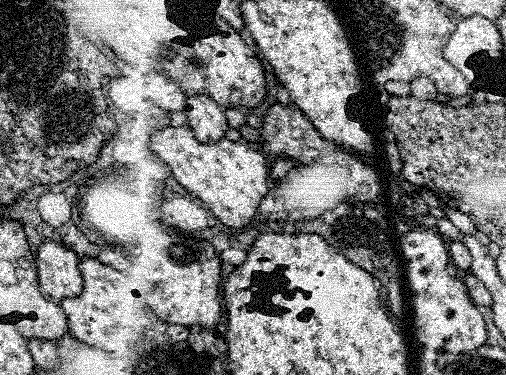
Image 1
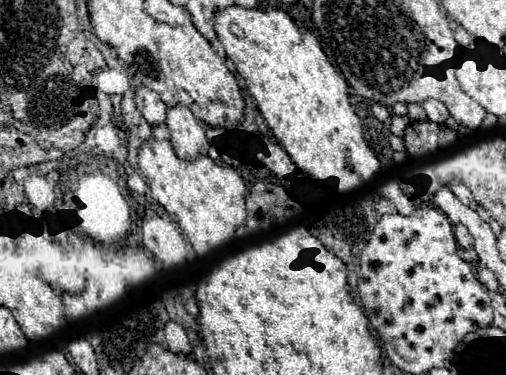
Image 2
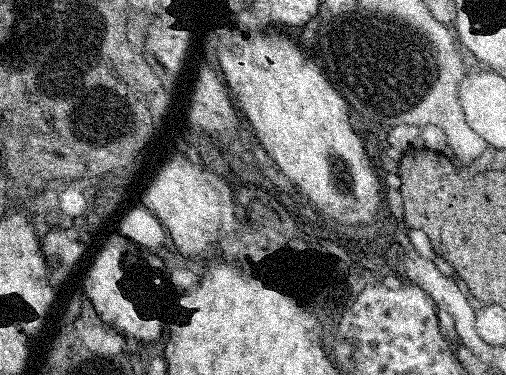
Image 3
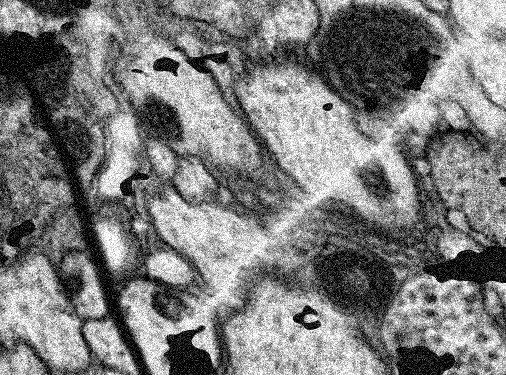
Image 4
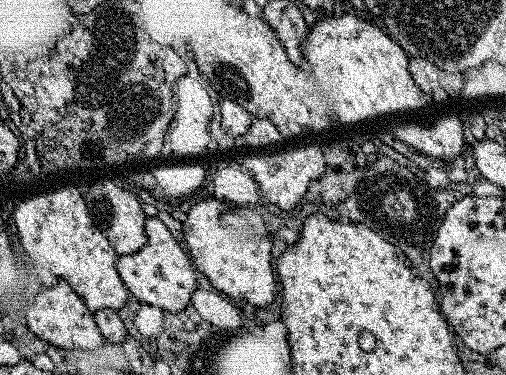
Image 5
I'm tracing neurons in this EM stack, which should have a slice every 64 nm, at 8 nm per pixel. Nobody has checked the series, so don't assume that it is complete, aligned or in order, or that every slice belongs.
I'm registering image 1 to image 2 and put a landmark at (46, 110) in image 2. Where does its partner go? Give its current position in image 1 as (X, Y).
(62, 128)

